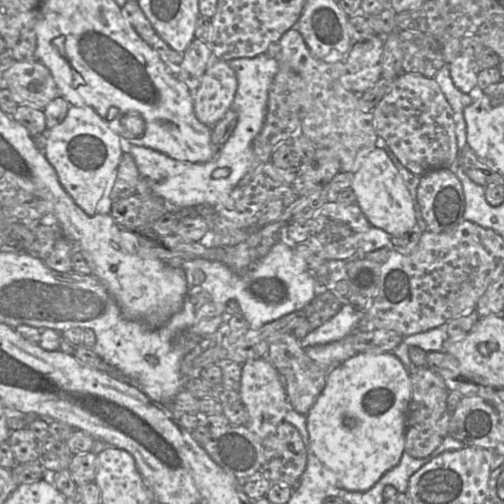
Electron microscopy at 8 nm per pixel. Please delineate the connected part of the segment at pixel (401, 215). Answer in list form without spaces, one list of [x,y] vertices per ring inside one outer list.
[[[377,145],[362,150],[356,157],[352,172],[354,178],[351,188],[356,197],[355,203],[370,226],[384,230],[391,237],[399,237],[415,229],[417,218],[412,197],[384,149]]]

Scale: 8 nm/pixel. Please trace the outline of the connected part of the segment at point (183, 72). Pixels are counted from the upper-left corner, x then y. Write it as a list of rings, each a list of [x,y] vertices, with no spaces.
[[[195,38],[183,53],[178,78],[183,81],[190,92],[195,93],[201,83],[208,64],[215,57],[210,45],[198,38]]]

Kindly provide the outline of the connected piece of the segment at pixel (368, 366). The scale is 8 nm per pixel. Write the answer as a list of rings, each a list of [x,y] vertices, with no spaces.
[[[393,352],[360,353],[342,362],[327,375],[324,389],[306,415],[307,430],[312,453],[334,472],[340,487],[365,492],[399,463],[404,453],[411,392],[410,375]]]

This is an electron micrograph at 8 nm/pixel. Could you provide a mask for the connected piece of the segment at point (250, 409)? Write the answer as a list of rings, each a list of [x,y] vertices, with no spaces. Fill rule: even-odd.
[[[258,358],[242,365],[240,399],[247,409],[249,420],[246,425],[261,440],[264,440],[284,420],[286,412],[291,408],[285,387],[278,370],[268,358]]]

